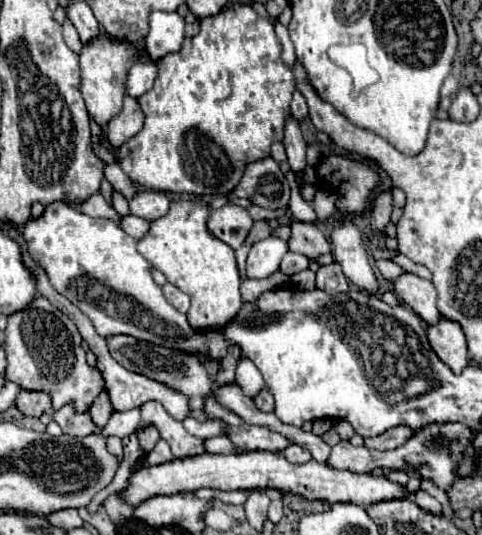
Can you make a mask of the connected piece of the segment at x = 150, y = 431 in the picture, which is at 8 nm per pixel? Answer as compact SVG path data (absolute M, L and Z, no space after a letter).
M147 426L139 432L139 446L141 446L143 454L149 454L157 442L159 442L159 432L155 430L155 426Z

